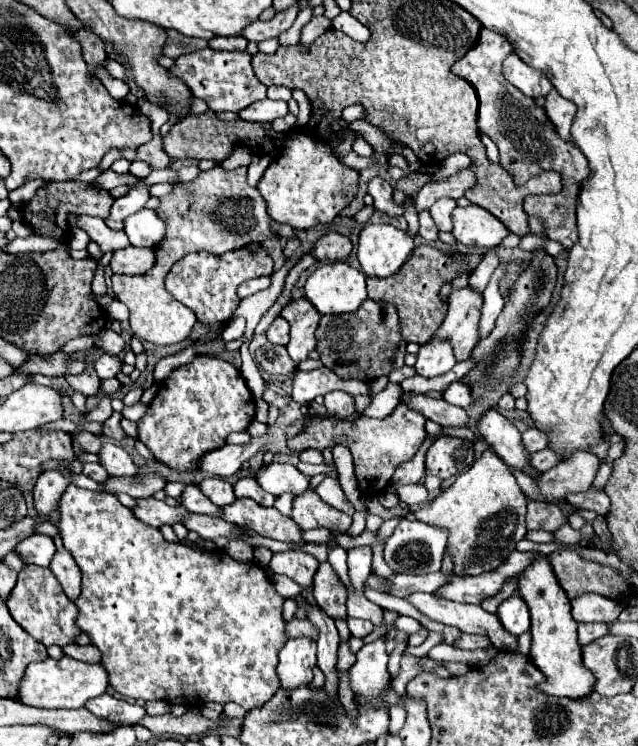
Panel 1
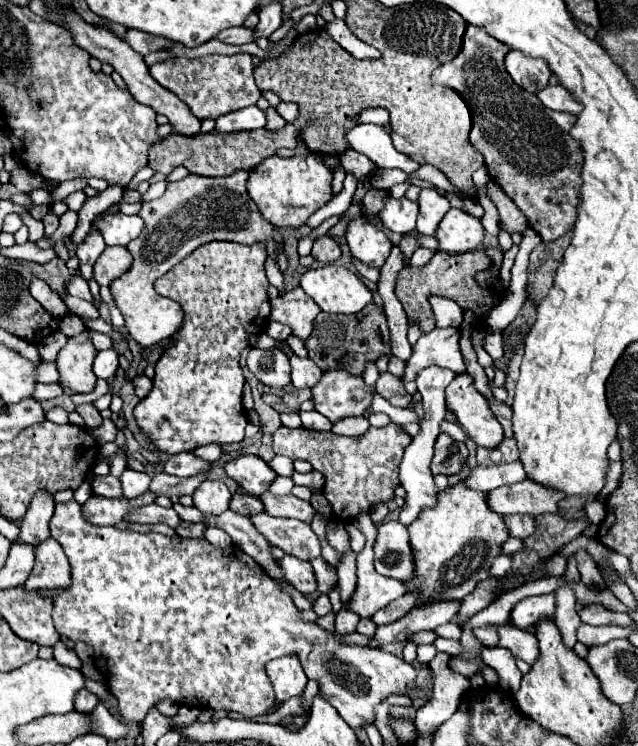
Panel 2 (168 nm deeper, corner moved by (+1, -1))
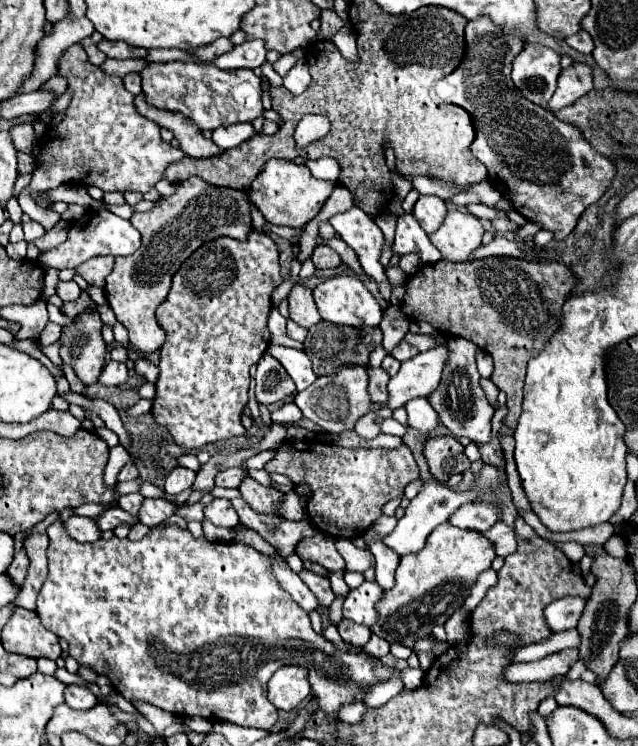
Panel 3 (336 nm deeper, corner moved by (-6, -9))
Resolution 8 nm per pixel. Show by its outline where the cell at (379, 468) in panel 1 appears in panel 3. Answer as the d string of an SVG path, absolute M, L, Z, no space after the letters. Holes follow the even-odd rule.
M287 441L283 443L275 457L265 465L267 473L281 473L291 479L291 483L311 487L311 497L307 501L307 515L319 533L331 537L345 537L351 539L367 531L377 517L381 517L381 509L387 501L395 497L403 497L403 489L409 481L419 477L417 463L407 445L397 449L343 449L329 443L319 441Z

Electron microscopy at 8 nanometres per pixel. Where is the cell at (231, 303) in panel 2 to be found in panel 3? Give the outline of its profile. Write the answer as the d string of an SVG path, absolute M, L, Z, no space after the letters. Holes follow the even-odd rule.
M255 229L249 231L245 241L217 237L215 241L203 243L199 251L195 251L173 275L171 291L155 313L167 339L161 347L161 373L155 383L157 397L153 399L151 413L159 425L169 429L177 445L195 449L203 447L205 443L231 439L245 433L239 415L247 403L249 367L261 359L271 343L267 317L271 311L271 293L281 281L277 245L269 239L269 235Z

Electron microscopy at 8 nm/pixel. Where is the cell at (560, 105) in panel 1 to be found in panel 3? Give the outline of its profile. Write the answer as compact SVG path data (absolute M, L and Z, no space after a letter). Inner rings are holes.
M573 63L561 71L557 79L557 89L549 101L549 109L557 111L561 107L573 105L579 97L593 89L593 69L587 63Z

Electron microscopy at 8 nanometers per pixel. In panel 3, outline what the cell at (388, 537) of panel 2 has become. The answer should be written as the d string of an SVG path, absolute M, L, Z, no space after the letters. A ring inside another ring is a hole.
M369 541L369 551L375 555L375 581L381 589L391 589L395 583L395 567L399 565L399 555L387 551L381 541Z

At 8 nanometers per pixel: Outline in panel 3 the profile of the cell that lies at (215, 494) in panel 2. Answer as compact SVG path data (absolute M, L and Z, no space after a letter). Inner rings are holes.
M213 499L213 503L209 503L205 507L205 517L217 527L235 527L235 525L239 525L239 515L231 507L229 499Z

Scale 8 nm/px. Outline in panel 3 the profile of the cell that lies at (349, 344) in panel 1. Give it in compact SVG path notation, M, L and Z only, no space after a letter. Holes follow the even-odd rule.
M319 321L313 325L307 333L305 339L305 353L313 363L313 371L317 377L321 375L331 375L337 369L345 365L367 365L369 363L369 353L381 345L383 333L379 327L335 327L333 323L323 323Z

